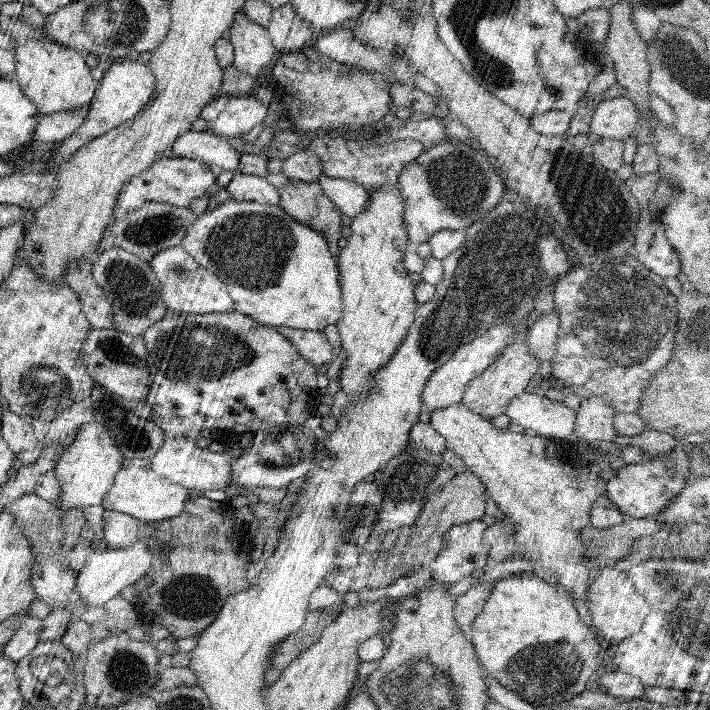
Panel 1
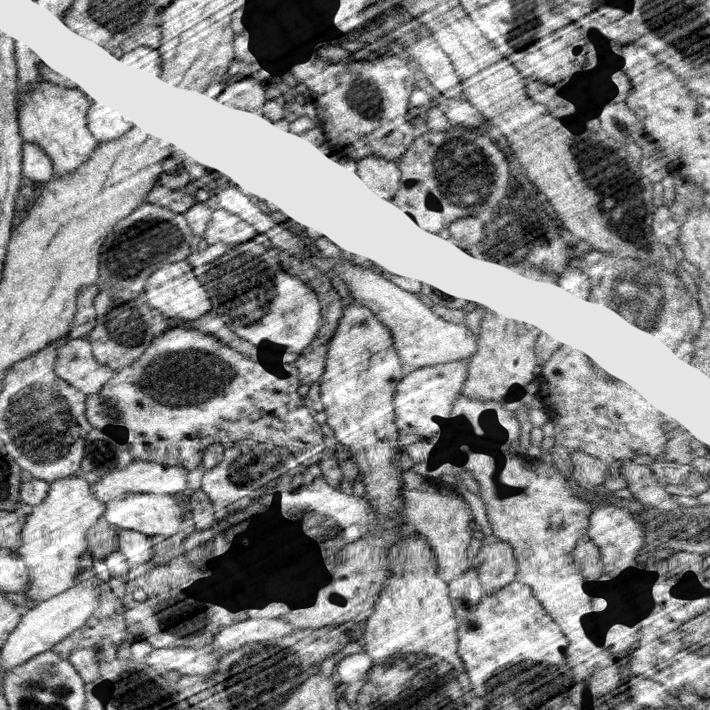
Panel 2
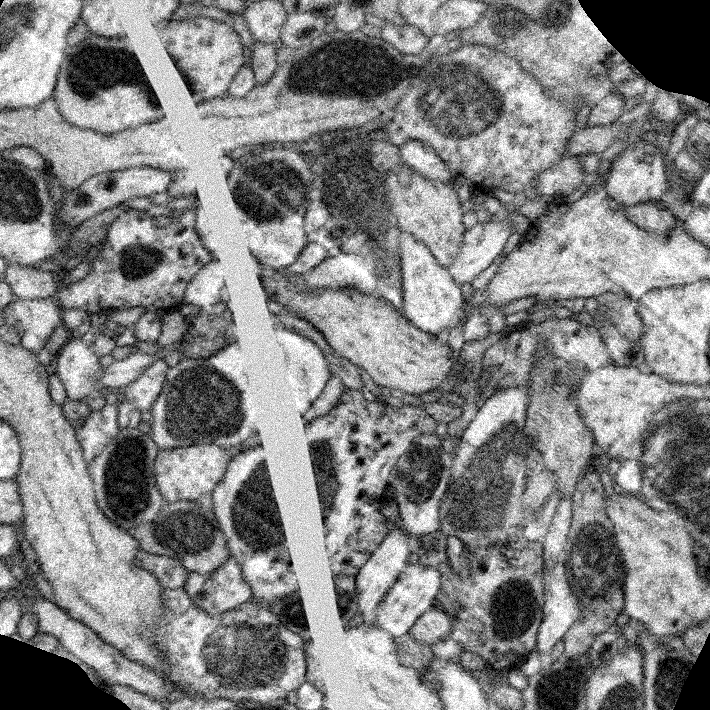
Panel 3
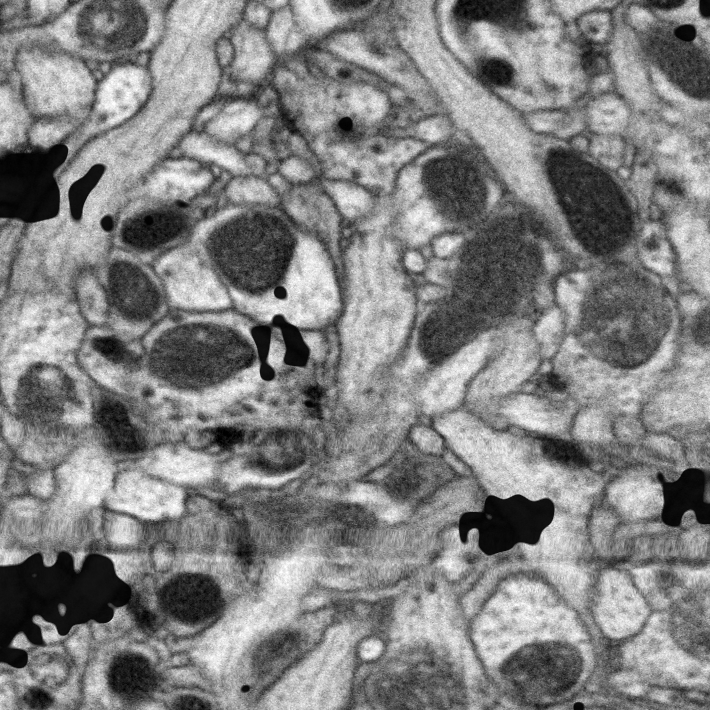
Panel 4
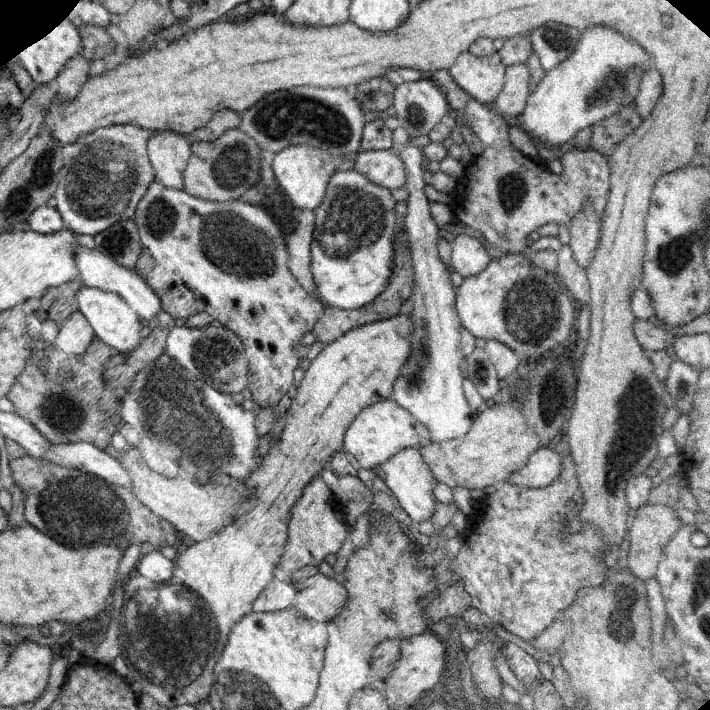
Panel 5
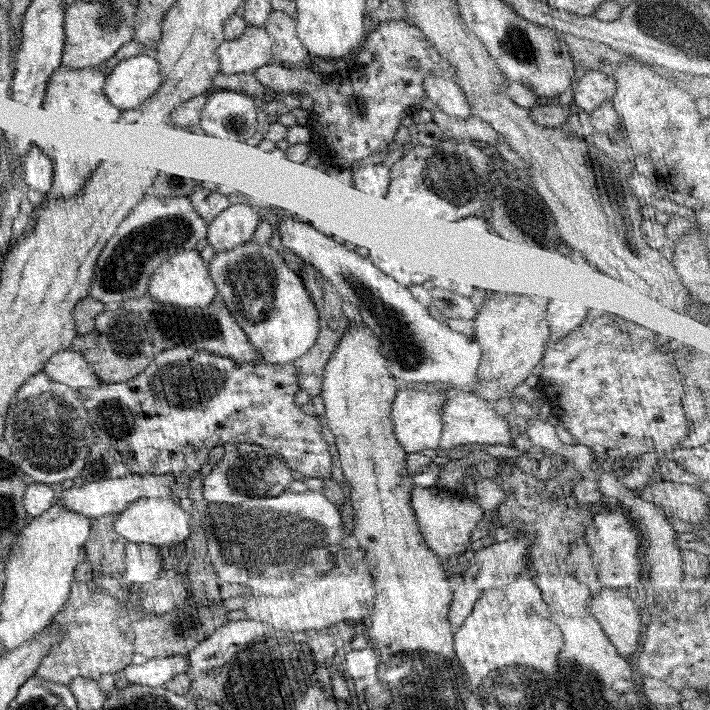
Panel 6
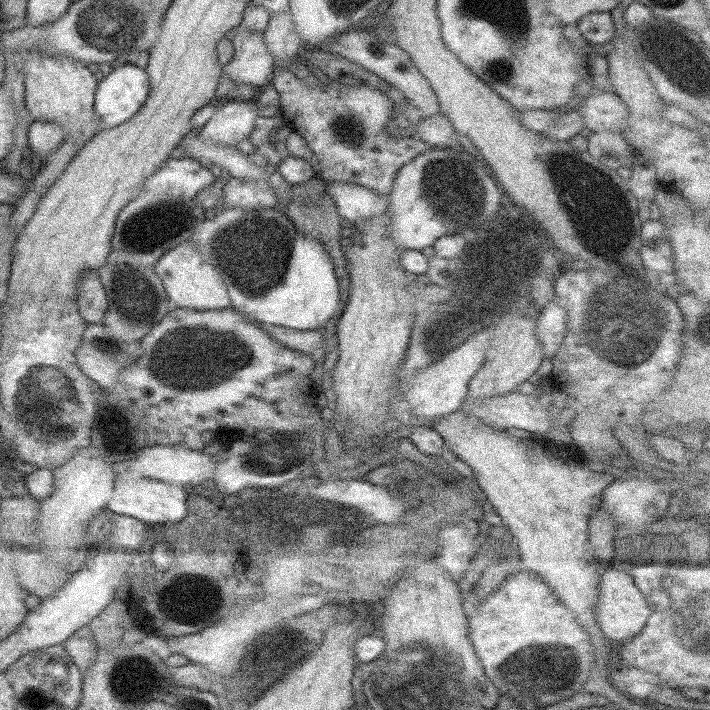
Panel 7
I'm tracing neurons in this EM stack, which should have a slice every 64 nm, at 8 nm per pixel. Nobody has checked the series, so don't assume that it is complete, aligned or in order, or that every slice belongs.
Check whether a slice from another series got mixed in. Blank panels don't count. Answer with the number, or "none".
none

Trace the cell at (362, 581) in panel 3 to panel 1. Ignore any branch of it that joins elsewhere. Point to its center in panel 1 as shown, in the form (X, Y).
(180, 461)

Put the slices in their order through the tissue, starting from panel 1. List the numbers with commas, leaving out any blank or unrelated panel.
1, 4, 7, 3, 2, 5, 6

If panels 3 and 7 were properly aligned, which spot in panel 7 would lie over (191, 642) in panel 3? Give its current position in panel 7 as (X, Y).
(38, 355)

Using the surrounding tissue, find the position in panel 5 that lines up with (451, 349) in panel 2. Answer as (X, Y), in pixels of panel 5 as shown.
(441, 415)

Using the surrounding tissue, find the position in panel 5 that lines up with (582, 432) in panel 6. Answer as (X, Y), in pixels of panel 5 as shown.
(469, 566)

